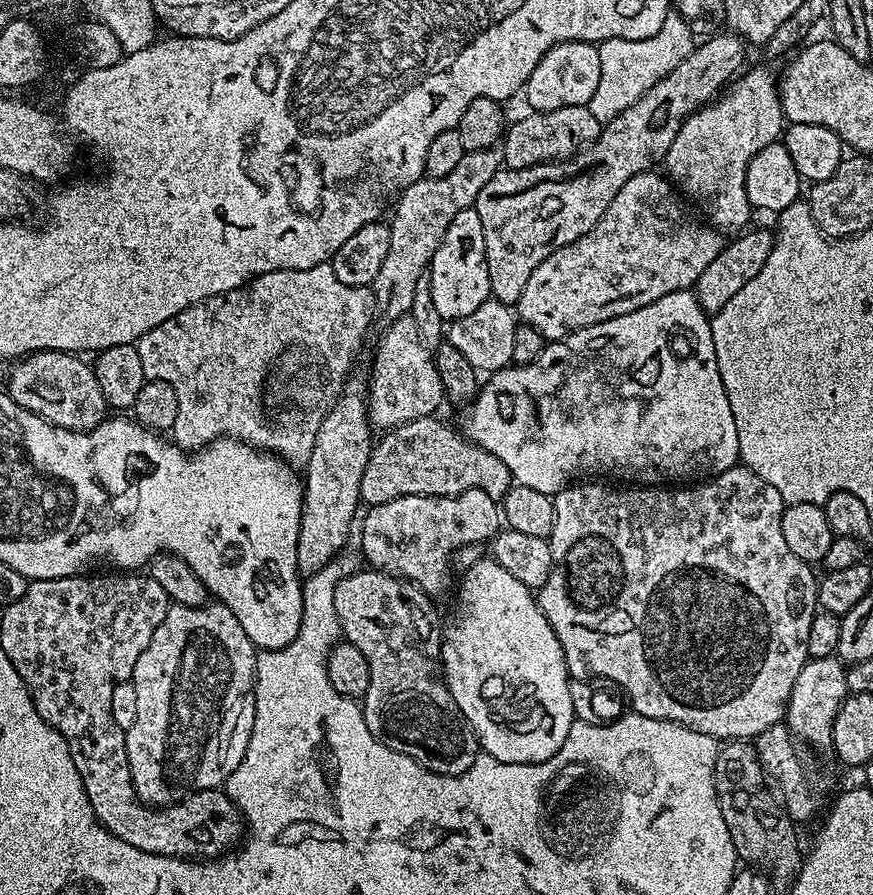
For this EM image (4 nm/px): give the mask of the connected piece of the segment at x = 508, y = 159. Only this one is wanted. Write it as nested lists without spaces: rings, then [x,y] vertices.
[[[587,104],[562,106],[549,112],[532,110],[527,114],[529,116],[507,125],[502,137],[504,168],[529,168],[535,164],[550,164],[553,160],[568,160],[600,137],[602,121],[590,114]]]

